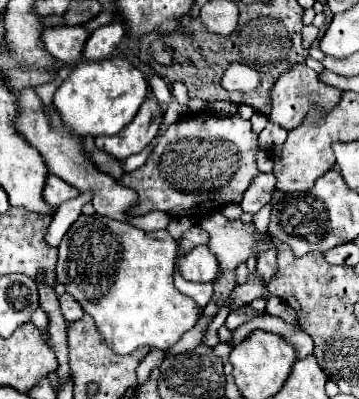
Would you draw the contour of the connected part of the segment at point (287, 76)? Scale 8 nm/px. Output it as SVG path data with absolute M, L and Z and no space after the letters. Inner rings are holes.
M296 64L292 66L288 72L284 72L278 82L274 84L274 90L272 90L272 112L270 112L270 120L284 126L286 130L292 130L292 128L298 128L306 114L312 110L312 108L320 108L324 112L330 112L334 110L334 106L338 106L338 100L342 98L342 90L338 88L332 88L328 84L324 84L318 74L308 68L306 64Z

